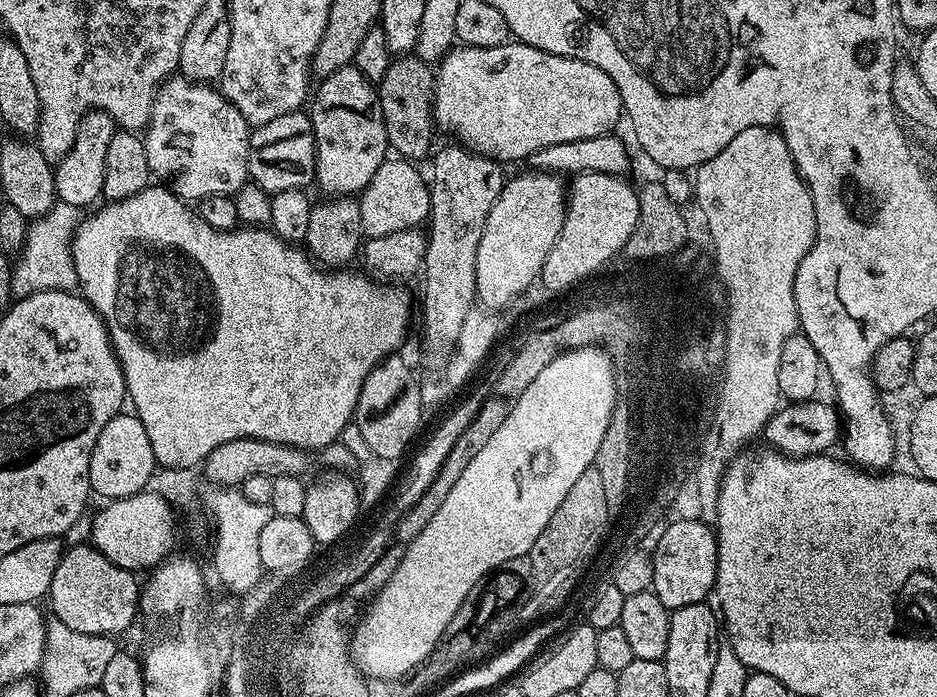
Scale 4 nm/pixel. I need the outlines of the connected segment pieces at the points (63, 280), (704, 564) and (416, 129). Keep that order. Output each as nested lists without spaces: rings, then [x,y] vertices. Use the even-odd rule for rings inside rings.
[[[57,201],[45,217],[35,219],[29,225],[26,245],[12,269],[12,294],[15,297],[36,292],[70,292],[79,287],[77,271],[74,270],[72,239],[81,219],[80,208]]]
[[[704,520],[668,522],[655,537],[656,549],[651,549],[650,552],[653,564],[653,582],[650,588],[656,593],[662,606],[670,610],[691,604],[703,604],[713,595],[716,586],[716,533],[706,525],[708,524]]]
[[[400,54],[391,61],[385,76],[378,83],[380,113],[386,126],[389,149],[397,157],[413,162],[420,162],[433,151],[432,132],[432,86],[433,69],[425,60],[419,60],[415,54]]]

